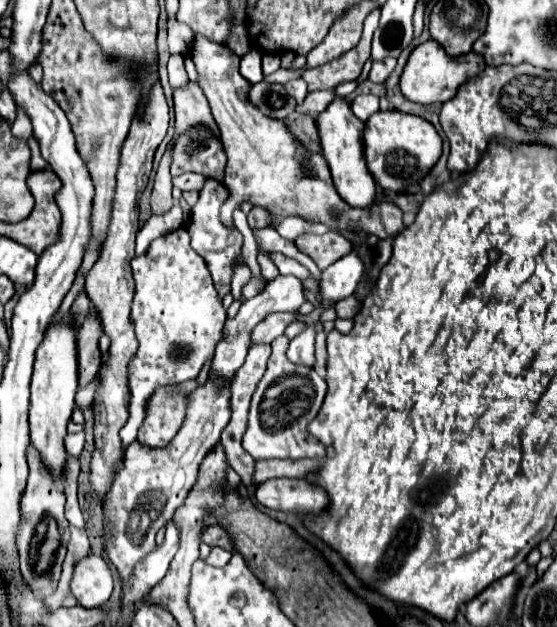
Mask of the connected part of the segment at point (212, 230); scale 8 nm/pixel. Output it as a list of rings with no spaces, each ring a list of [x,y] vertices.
[[[207,179],[205,181],[205,187],[201,189],[199,193],[199,201],[197,205],[191,209],[191,219],[187,223],[187,231],[191,235],[191,247],[205,259],[209,271],[211,271],[211,277],[213,277],[213,283],[215,283],[215,289],[219,293],[219,297],[223,299],[225,295],[231,293],[231,277],[233,277],[233,267],[237,263],[245,263],[243,259],[243,253],[241,253],[241,247],[243,247],[243,235],[235,229],[235,227],[225,227],[221,223],[221,217],[219,217],[219,209],[221,205],[229,199],[229,191],[223,183],[215,181],[215,179]]]

